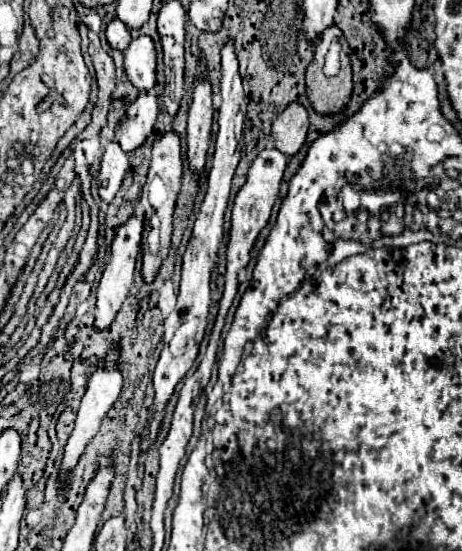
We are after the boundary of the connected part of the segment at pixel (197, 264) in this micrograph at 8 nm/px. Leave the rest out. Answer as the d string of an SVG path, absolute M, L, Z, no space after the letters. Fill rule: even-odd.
M227 41L223 51L221 51L221 95L223 95L223 103L219 107L219 133L217 133L217 141L215 141L215 155L213 155L213 167L209 171L209 179L207 179L207 195L205 201L197 213L195 225L193 225L193 233L189 239L189 245L185 249L183 255L183 271L181 271L181 291L177 295L177 305L171 311L171 315L165 319L163 327L165 327L165 335L163 335L163 349L161 349L161 357L157 361L155 373L153 373L153 385L155 385L155 405L153 405L153 417L151 423L147 427L147 437L141 443L141 449L145 451L151 441L155 439L157 431L159 431L159 423L163 417L163 407L169 401L169 397L173 395L175 385L181 381L181 377L185 377L185 373L191 369L197 353L199 353L199 345L203 341L205 335L205 327L207 327L207 317L209 317L209 277L211 277L211 269L217 261L217 249L219 243L223 239L223 215L225 215L225 207L229 201L229 193L231 193L231 179L235 173L235 167L239 163L241 151L243 151L243 123L245 123L245 93L243 93L243 85L241 85L241 77L239 77L239 65L237 65L237 57L233 53L233 41Z

